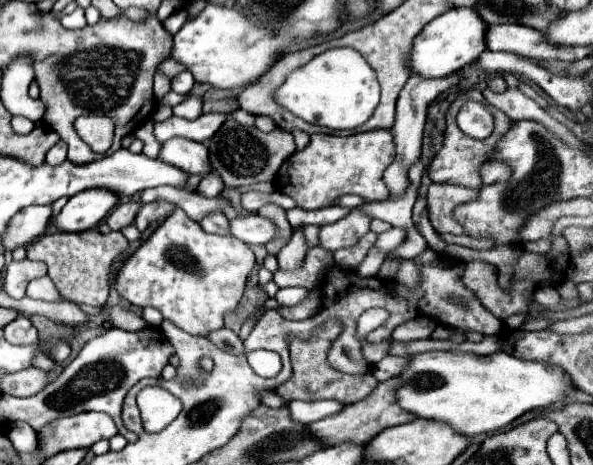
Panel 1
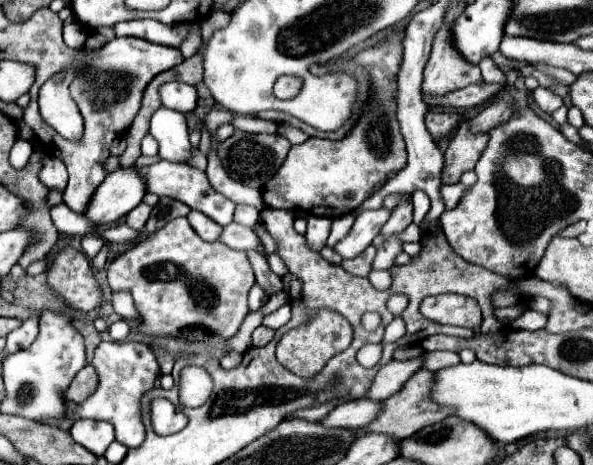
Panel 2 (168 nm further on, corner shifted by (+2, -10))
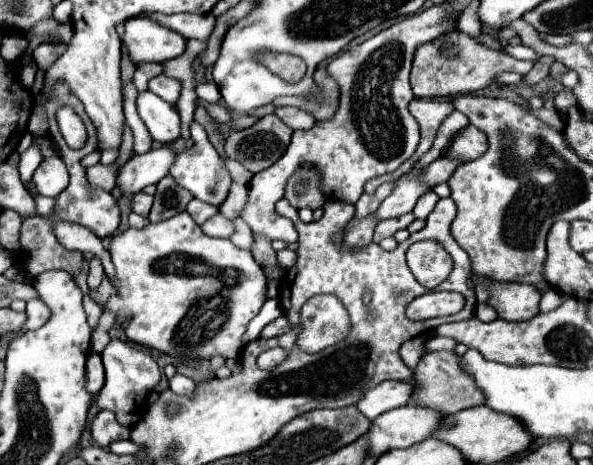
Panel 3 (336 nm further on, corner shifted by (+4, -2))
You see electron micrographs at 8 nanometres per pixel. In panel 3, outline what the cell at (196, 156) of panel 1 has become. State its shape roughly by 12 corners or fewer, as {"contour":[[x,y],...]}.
{"contour":[[145,90],[137,112],[155,142],[179,138],[179,114],[171,104]]}

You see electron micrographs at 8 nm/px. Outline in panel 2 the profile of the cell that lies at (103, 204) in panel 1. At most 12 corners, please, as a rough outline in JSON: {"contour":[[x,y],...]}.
{"contour":[[131,168],[107,174],[85,218],[107,228],[145,196],[145,180]]}

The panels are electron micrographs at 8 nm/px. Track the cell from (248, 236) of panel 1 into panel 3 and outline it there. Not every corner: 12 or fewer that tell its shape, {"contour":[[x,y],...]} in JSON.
{"contour":[[211,216],[201,226],[207,236],[229,238],[233,222]]}

